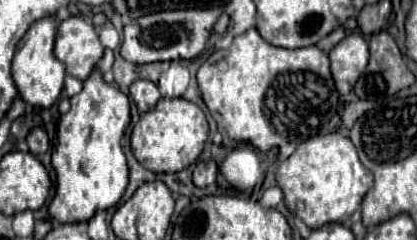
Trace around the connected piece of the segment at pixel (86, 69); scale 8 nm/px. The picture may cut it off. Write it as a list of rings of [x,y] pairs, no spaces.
[[[69,17],[59,23],[55,39],[55,55],[67,67],[69,75],[85,81],[103,57],[105,49],[95,27],[83,17]]]

